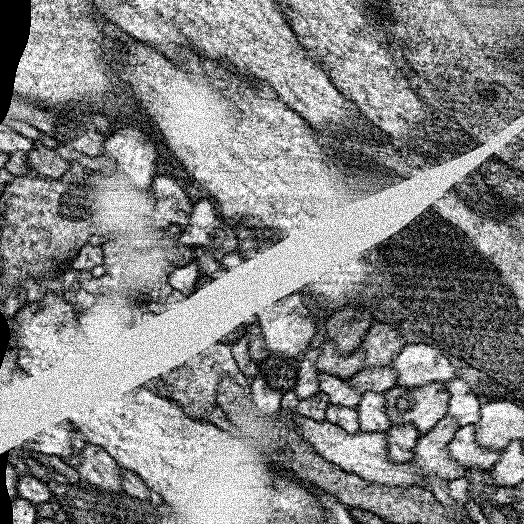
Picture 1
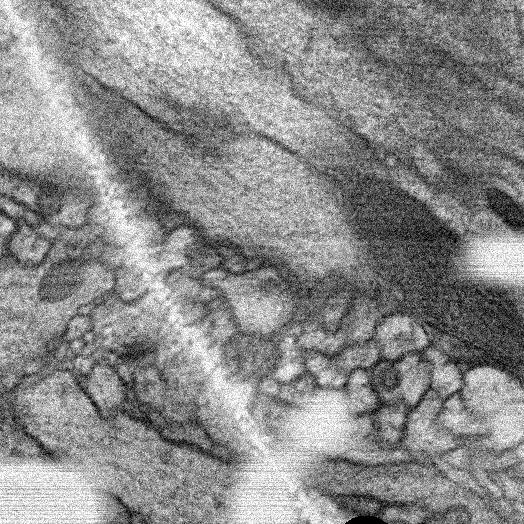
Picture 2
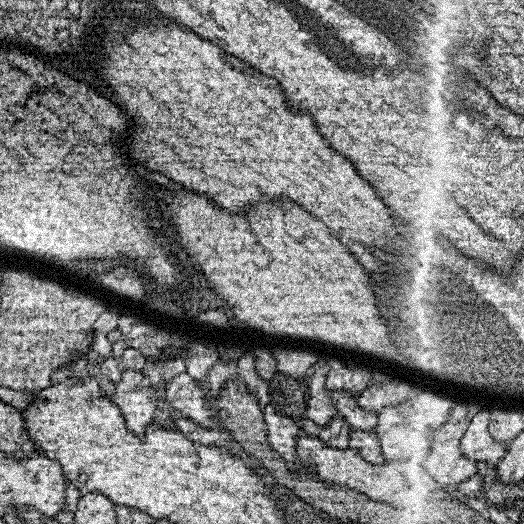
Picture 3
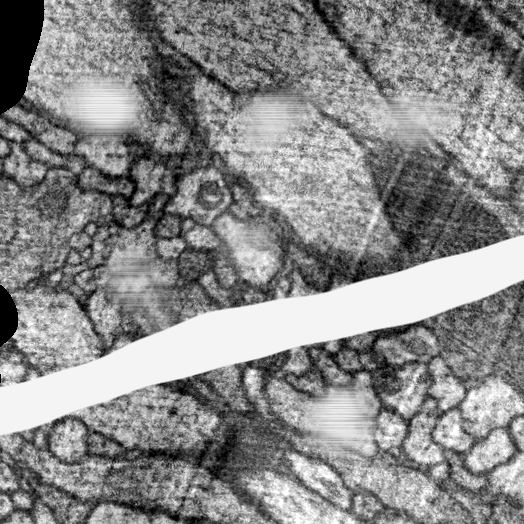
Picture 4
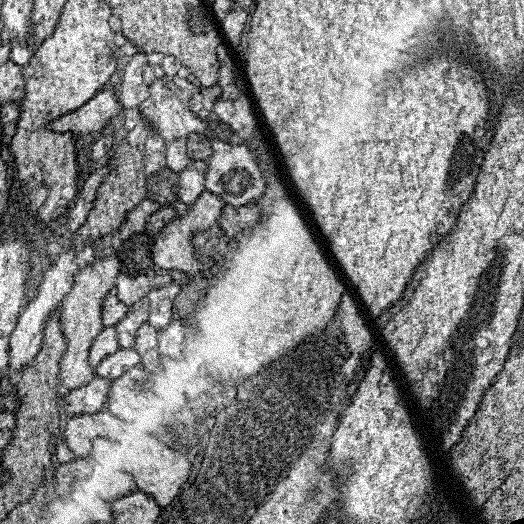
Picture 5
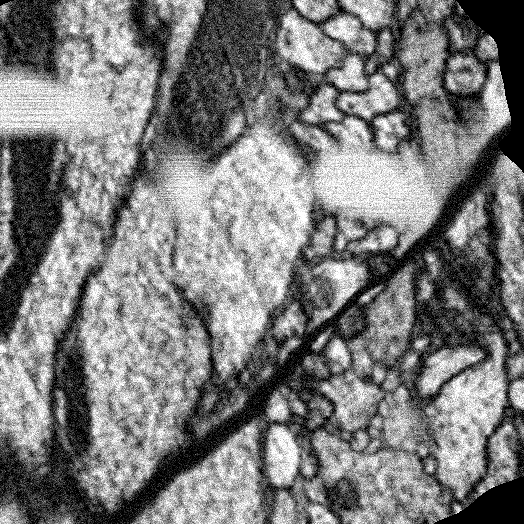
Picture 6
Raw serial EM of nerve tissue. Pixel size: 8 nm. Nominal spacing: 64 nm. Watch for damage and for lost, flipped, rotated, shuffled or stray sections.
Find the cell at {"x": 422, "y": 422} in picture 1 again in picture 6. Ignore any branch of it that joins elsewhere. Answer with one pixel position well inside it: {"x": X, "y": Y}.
{"x": 355, "y": 135}

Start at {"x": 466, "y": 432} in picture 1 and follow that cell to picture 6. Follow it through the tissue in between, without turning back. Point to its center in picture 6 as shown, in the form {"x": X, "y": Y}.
{"x": 352, "y": 75}

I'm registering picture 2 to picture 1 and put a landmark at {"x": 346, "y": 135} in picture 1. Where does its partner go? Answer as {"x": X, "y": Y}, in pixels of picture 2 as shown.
{"x": 324, "y": 149}

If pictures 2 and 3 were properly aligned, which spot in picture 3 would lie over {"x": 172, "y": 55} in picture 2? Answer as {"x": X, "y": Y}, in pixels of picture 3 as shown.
{"x": 195, "y": 115}

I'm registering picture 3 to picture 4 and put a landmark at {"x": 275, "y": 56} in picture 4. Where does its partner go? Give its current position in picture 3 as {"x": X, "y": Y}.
{"x": 283, "y": 178}

